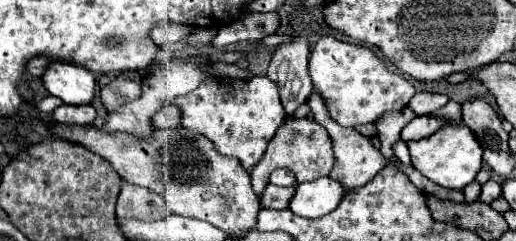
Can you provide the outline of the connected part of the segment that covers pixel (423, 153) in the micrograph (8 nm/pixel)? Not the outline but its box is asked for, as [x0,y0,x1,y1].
[408,124,482,190]

